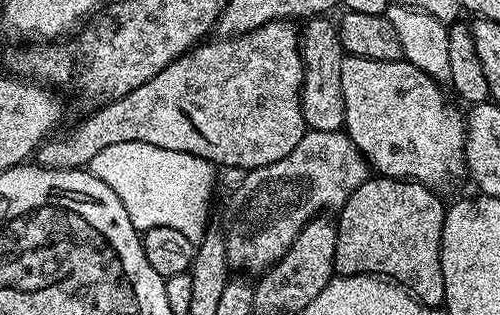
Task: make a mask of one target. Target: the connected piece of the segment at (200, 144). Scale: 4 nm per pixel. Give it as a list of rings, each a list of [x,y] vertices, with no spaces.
[[[292,19],[272,20],[250,32],[238,32],[236,36],[213,38],[190,48],[185,55],[177,57],[163,70],[159,70],[159,74],[155,74],[155,78],[143,82],[143,86],[123,94],[118,100],[110,100],[100,105],[93,110],[97,112],[91,113],[82,124],[75,125],[66,136],[61,136],[58,140],[46,139],[35,153],[36,163],[40,164],[42,168],[84,169],[95,158],[95,154],[99,154],[99,150],[107,150],[107,146],[115,146],[115,142],[147,142],[151,146],[163,150],[175,150],[183,154],[198,156],[214,166],[222,164],[225,168],[241,168],[240,170],[271,166],[271,162],[279,162],[279,158],[287,158],[287,154],[291,154],[291,150],[295,150],[295,146],[299,146],[299,142],[305,137],[307,131],[305,119],[301,113],[301,86],[305,77],[305,63],[301,61],[299,28],[293,24],[296,23]]]

